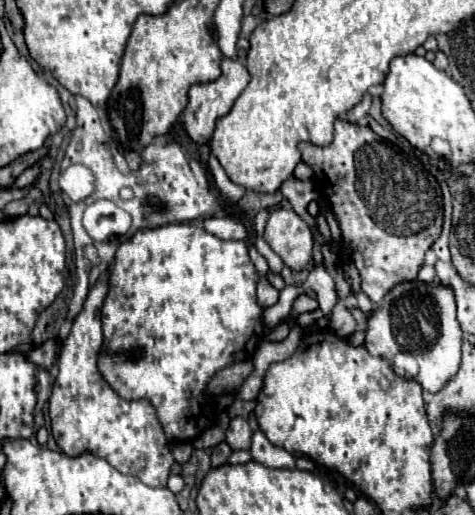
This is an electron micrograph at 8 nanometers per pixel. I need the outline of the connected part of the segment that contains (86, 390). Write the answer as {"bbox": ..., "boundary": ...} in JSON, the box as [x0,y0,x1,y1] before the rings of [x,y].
{"bbox":[49,266,175,486],"boundary":[[[111,266],[101,272],[95,286],[91,286],[83,310],[77,314],[71,334],[61,346],[57,362],[59,374],[49,398],[53,438],[69,456],[89,450],[105,458],[121,474],[139,476],[139,480],[147,486],[165,486],[175,460],[153,404],[149,400],[121,398],[97,370],[97,356],[103,344],[101,306],[109,290],[109,270]]]}

